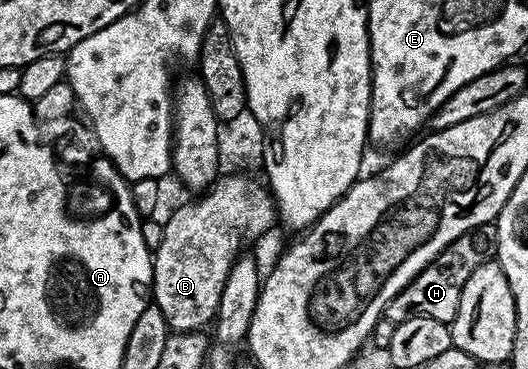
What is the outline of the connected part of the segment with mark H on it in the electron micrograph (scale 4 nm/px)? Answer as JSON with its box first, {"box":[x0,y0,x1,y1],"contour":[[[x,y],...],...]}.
{"box":[384,225,497,324],"contour":[[[496,225],[477,226],[474,230],[464,232],[464,236],[452,240],[452,244],[448,244],[448,248],[441,250],[434,262],[429,262],[402,291],[388,303],[384,315],[385,321],[388,320],[390,324],[397,324],[408,320],[412,316],[432,316],[432,320],[440,320],[447,324],[453,322],[456,316],[456,308],[460,308],[460,296],[464,292],[464,284],[468,284],[468,276],[472,276],[472,272],[476,272],[476,268],[480,268],[486,262],[491,261],[497,253]]]}

